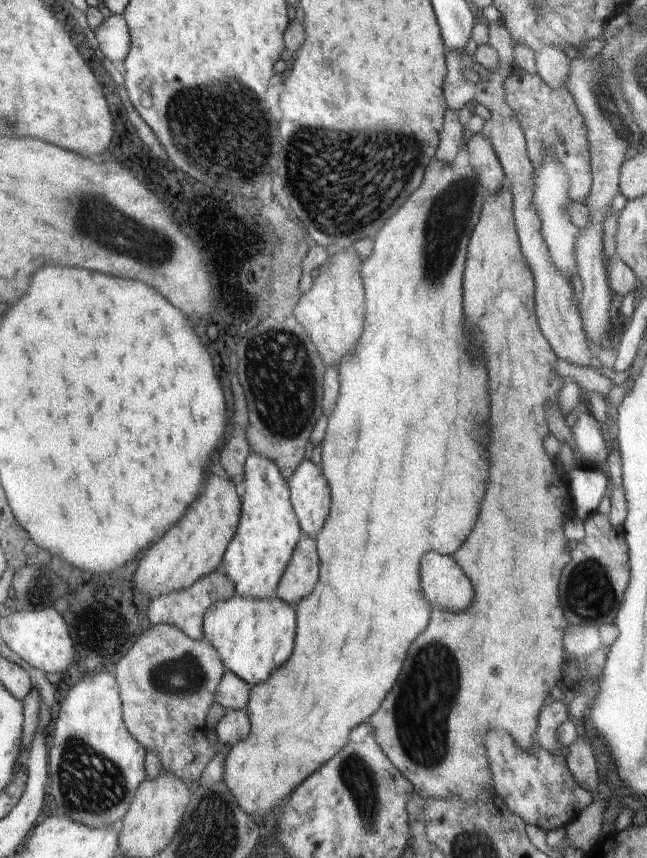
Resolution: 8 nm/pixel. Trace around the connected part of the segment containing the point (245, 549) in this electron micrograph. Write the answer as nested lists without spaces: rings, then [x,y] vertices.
[[[251,452],[245,460],[244,478],[239,525],[228,543],[221,569],[232,581],[236,595],[250,599],[274,599],[303,532],[291,503],[287,480],[274,461]]]

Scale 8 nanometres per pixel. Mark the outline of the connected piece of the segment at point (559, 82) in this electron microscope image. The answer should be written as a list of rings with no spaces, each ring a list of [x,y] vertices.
[[[544,47],[535,54],[537,73],[548,86],[554,89],[567,88],[567,76],[571,59],[566,57],[566,53],[556,47]]]

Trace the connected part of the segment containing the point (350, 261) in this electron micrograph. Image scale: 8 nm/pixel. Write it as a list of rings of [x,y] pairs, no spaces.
[[[340,254],[328,258],[317,270],[314,284],[310,284],[310,292],[300,298],[294,316],[315,344],[325,368],[336,366],[339,370],[341,360],[355,350],[365,325],[361,260],[356,254]]]

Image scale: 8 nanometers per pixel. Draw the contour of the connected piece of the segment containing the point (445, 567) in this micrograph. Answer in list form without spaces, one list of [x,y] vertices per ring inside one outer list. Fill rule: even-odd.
[[[427,552],[420,562],[421,590],[432,608],[459,613],[470,608],[474,590],[452,555]]]

